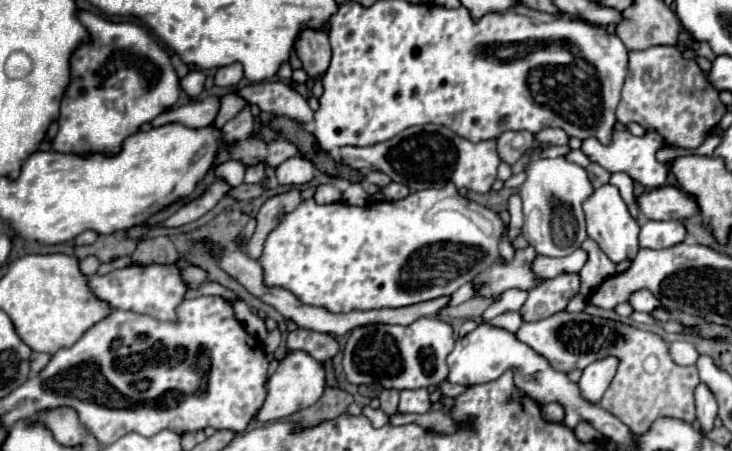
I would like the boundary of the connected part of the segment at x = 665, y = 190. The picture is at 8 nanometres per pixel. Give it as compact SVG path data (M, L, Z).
M657 187L645 191L635 201L639 211L647 219L655 219L655 221L667 221L667 219L683 221L691 215L697 215L697 207L689 203L689 195L685 195L677 187Z

